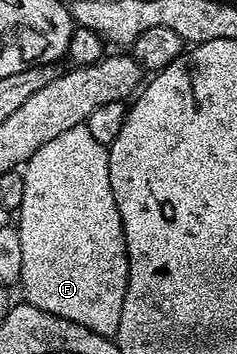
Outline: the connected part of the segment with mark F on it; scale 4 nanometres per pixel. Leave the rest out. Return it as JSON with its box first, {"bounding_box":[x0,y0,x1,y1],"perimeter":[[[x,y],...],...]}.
{"bounding_box":[18,124,128,338],"perimeter":[[[87,124],[72,127],[44,144],[25,162],[23,171],[23,195],[22,203],[18,210],[18,228],[22,239],[22,275],[19,284],[24,285],[24,293],[27,304],[38,307],[55,317],[66,319],[70,323],[78,323],[89,329],[91,333],[97,333],[99,337],[115,338],[118,331],[118,323],[122,315],[122,303],[126,299],[126,287],[128,286],[128,256],[126,255],[126,243],[124,242],[124,228],[121,223],[121,213],[118,211],[117,201],[114,199],[113,188],[110,187],[109,157],[107,146],[98,143],[94,135],[90,134]]]}

